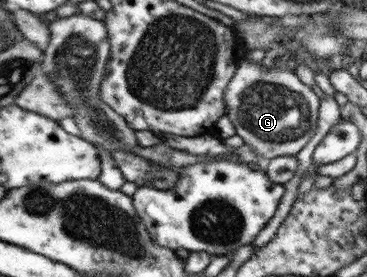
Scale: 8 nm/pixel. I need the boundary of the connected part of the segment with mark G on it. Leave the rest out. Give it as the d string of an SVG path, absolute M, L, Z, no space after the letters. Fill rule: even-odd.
M243 53L238 70L226 88L225 102L226 116L233 123L236 135L263 159L297 155L319 128L320 99L311 87L303 84L293 71L251 64Z

